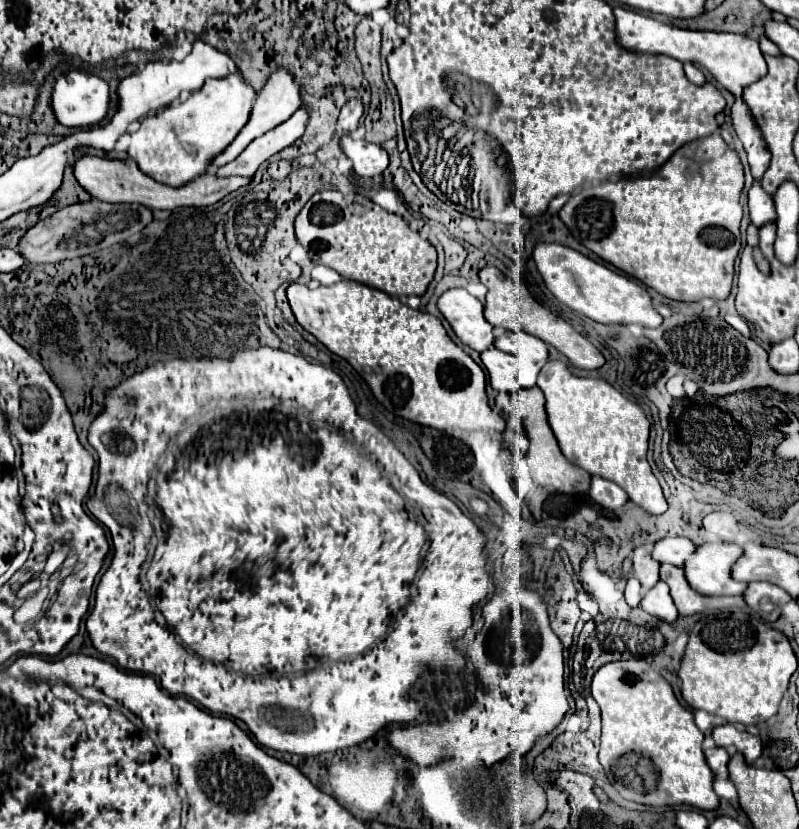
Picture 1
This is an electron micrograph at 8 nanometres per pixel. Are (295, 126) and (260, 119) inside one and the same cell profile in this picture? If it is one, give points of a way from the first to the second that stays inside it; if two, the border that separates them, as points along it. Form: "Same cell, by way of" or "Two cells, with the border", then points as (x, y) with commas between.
Two cells, with the border (216, 171), (225, 164), (235, 160), (253, 140), (264, 136), (273, 128), (279, 126), (279, 124), (289, 120), (303, 105)

